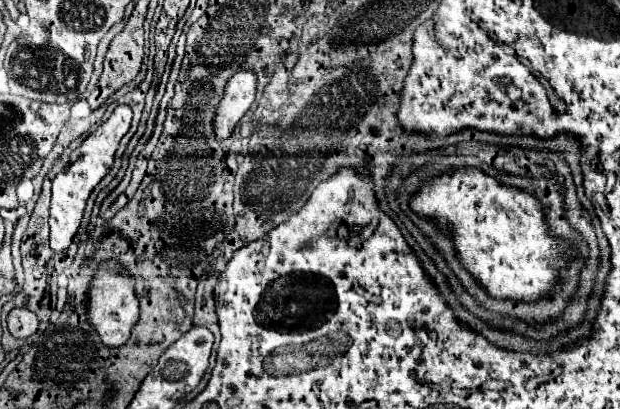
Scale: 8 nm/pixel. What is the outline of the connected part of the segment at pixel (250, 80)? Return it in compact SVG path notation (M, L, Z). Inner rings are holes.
M237 71L225 85L225 95L221 99L221 107L217 109L215 129L217 139L227 139L239 119L249 111L255 99L255 75L251 71Z

